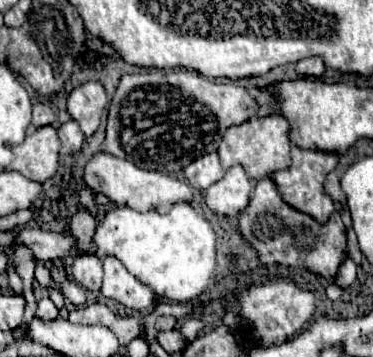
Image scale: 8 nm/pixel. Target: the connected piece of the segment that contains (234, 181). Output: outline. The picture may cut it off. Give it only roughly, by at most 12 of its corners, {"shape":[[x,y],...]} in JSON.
{"shape":[[235,165],[205,189],[205,203],[217,215],[239,215],[251,187]]}

